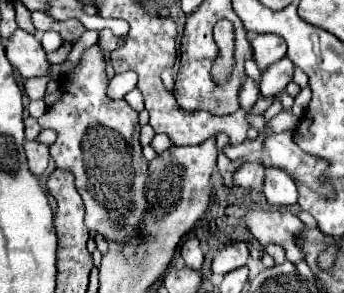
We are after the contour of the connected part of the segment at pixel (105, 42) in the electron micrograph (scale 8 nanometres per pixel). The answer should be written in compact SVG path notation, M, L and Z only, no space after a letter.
M103 29L99 33L99 47L101 47L103 53L111 53L111 51L115 51L121 45L123 45L123 37L117 37L111 29Z

